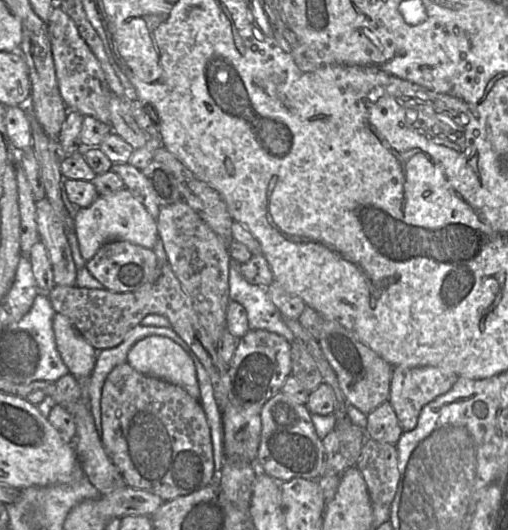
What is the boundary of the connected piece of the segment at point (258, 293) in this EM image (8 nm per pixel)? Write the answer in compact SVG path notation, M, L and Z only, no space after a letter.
M235 261L229 267L230 299L240 303L246 311L250 330L266 330L284 337L289 343L296 337L287 327L266 287L250 284L240 273Z

